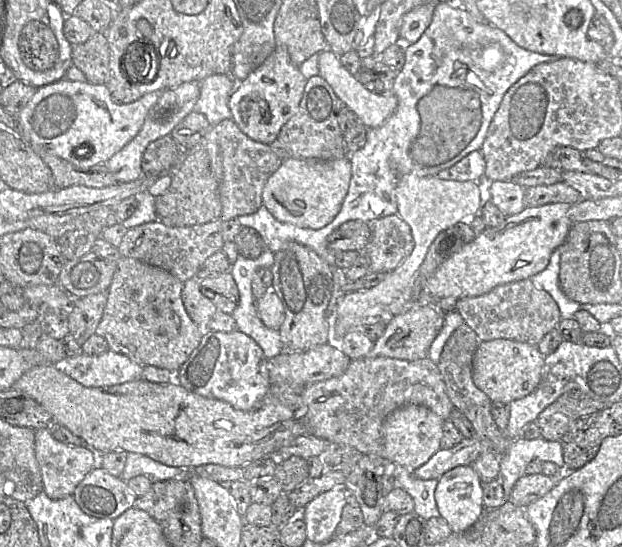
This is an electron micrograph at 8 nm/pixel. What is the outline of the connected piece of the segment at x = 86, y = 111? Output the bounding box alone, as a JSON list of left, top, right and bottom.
[17,78,160,168]

